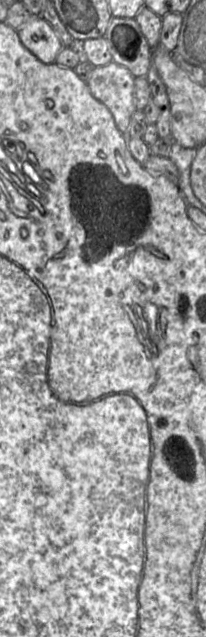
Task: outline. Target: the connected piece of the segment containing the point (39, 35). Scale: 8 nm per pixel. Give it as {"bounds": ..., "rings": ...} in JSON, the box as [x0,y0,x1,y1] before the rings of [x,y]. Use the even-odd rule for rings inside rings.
{"bounds":[17,16,64,64],"rings":[[[39,16],[32,17],[17,32],[22,44],[45,64],[55,63],[58,53],[64,48],[51,25]]]}

